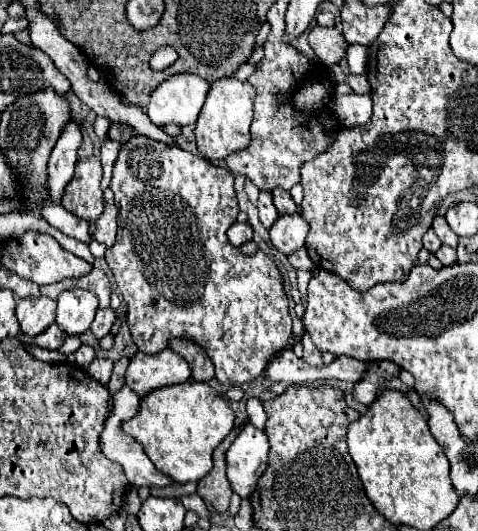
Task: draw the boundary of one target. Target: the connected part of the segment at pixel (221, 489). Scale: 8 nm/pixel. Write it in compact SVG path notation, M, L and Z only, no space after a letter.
M245 424L235 426L231 430L231 434L219 444L219 448L213 452L213 468L207 476L203 476L199 480L197 486L197 494L207 500L209 504L213 504L217 508L217 512L223 512L229 508L229 498L233 494L229 478L227 478L227 462L225 462L225 452L231 446L231 442L239 436L239 432L243 430Z

